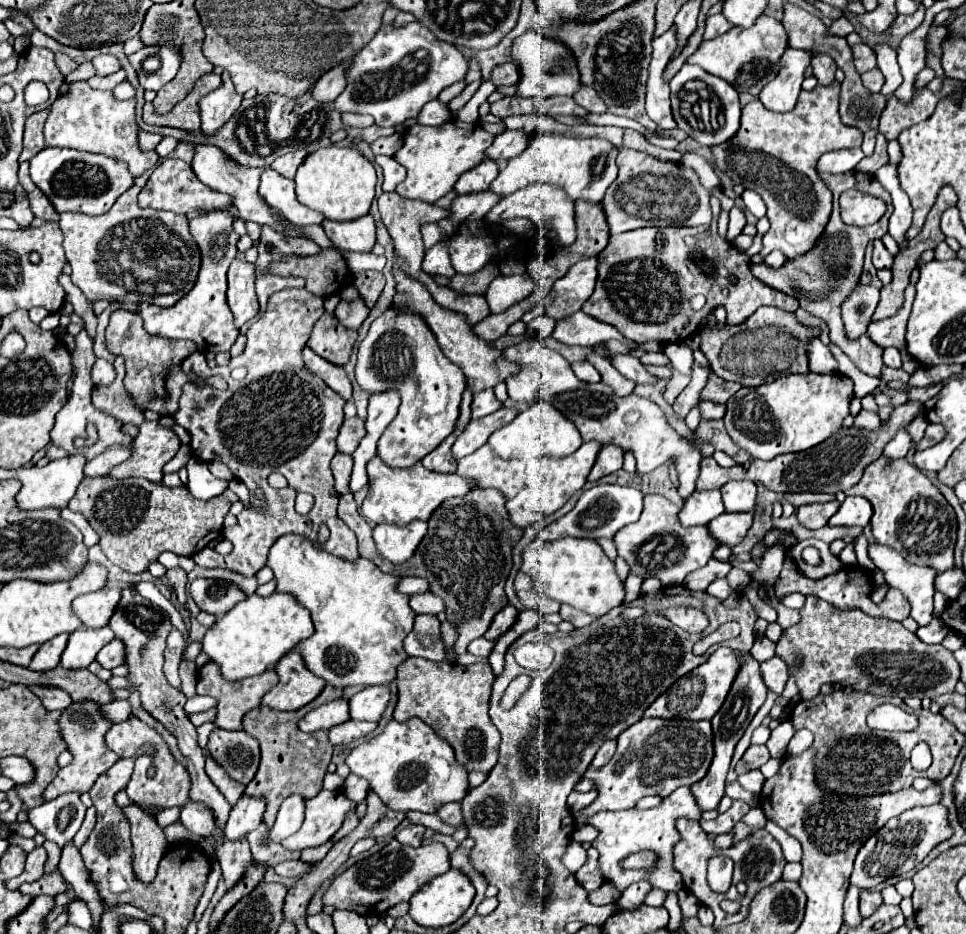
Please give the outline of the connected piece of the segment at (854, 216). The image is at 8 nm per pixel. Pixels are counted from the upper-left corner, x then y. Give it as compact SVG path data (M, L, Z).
M849 189L840 196L840 210L842 220L854 226L870 226L884 214L884 210L878 210L878 198L856 189Z

